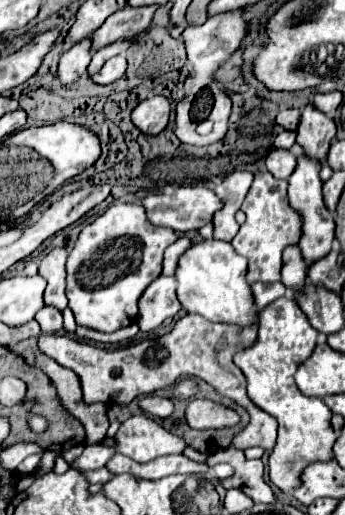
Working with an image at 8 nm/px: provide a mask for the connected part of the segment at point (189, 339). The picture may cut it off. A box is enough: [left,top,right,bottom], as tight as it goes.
[38,314,278,452]

